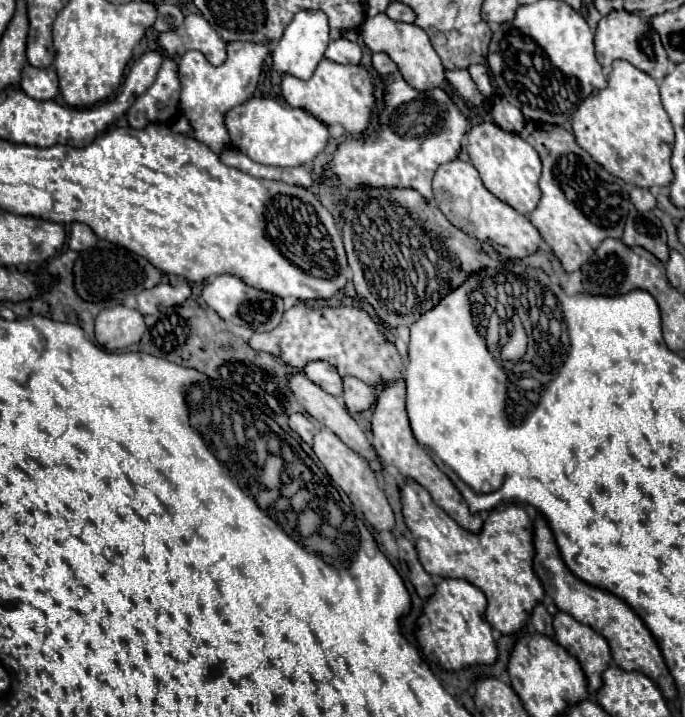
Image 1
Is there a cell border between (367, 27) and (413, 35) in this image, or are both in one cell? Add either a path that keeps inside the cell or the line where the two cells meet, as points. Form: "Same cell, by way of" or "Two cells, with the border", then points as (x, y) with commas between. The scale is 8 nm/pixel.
Same cell, by way of (406, 43)

